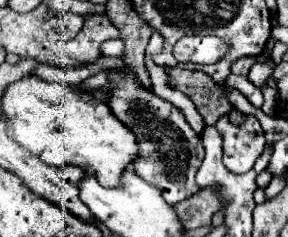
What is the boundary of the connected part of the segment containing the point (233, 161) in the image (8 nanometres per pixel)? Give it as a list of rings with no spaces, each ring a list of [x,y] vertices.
[[[222,115],[216,129],[224,137],[224,165],[232,173],[246,173],[254,167],[254,161],[264,149],[264,131],[254,115],[244,115],[240,125],[232,123],[228,115]]]

